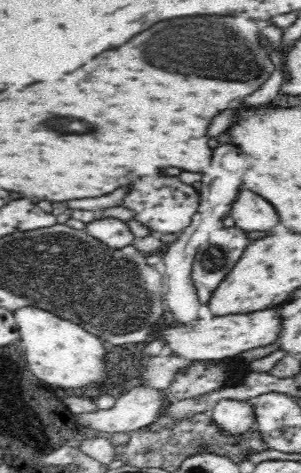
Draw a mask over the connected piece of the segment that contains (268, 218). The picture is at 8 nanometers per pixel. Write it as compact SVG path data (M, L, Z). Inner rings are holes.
M249 189L239 191L235 203L231 205L231 217L235 219L237 228L241 227L245 233L271 231L279 223L279 217L275 215L271 203L267 203L263 197Z

